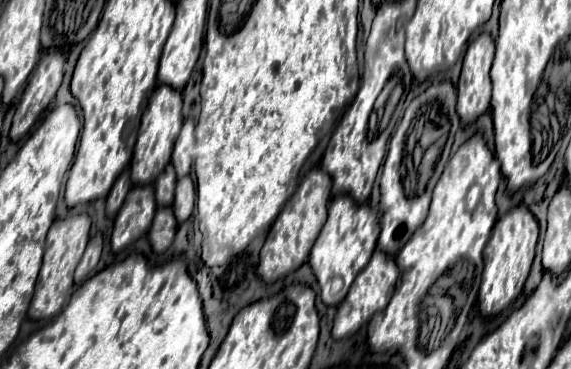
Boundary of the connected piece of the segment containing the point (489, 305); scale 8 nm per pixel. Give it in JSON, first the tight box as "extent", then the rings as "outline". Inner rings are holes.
{"extent":[479,205,539,315],"outline":[[[517,205],[497,219],[497,223],[493,225],[491,239],[483,249],[485,269],[479,287],[479,311],[483,315],[497,315],[517,299],[535,257],[537,235],[539,235],[537,221],[525,205]]]}

